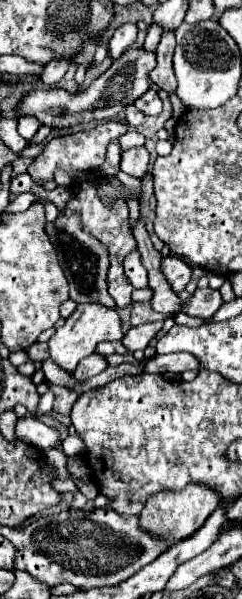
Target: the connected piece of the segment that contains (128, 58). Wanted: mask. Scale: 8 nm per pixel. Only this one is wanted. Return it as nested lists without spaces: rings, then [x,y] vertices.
[[[128,48],[84,92],[70,94],[70,92],[64,92],[62,88],[50,88],[50,90],[38,88],[26,94],[20,110],[16,112],[24,116],[36,116],[44,126],[54,126],[54,128],[70,128],[70,126],[78,126],[80,122],[112,118],[118,112],[122,112],[128,104],[134,104],[144,92],[150,90],[152,86],[150,72],[154,68],[156,68],[156,52],[148,52],[144,48]]]

